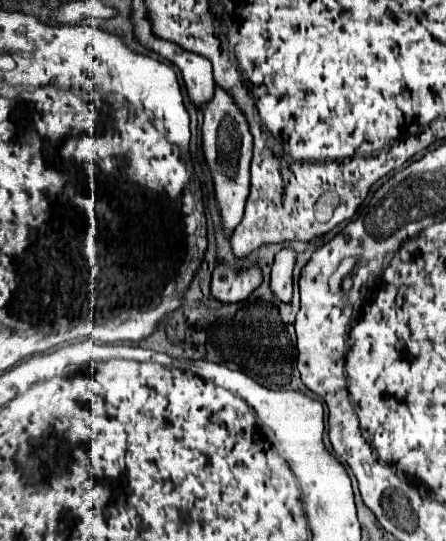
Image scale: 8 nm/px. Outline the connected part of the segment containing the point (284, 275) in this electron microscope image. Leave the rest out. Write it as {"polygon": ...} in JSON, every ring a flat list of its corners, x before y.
{"polygon":[[282,249,272,265,270,273,270,291,276,301,290,303,292,301,292,269,294,269,296,253,292,249]]}

